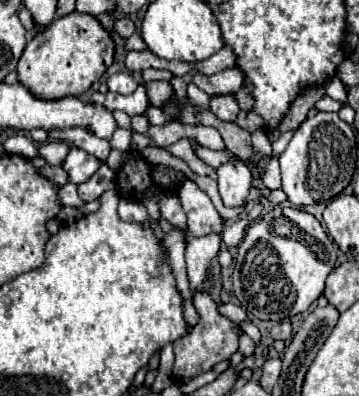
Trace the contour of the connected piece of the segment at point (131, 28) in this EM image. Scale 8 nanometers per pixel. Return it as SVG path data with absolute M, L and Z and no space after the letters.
M127 16L118 18L114 25L114 31L122 38L129 38L135 32L135 30L135 25L130 22L130 18Z

